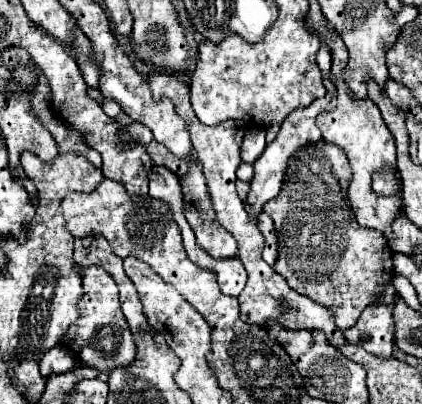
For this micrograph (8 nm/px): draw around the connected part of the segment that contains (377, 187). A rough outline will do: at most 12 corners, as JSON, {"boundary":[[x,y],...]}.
{"boundary":[[397,171],[375,173],[373,191],[379,195],[399,195]]}

